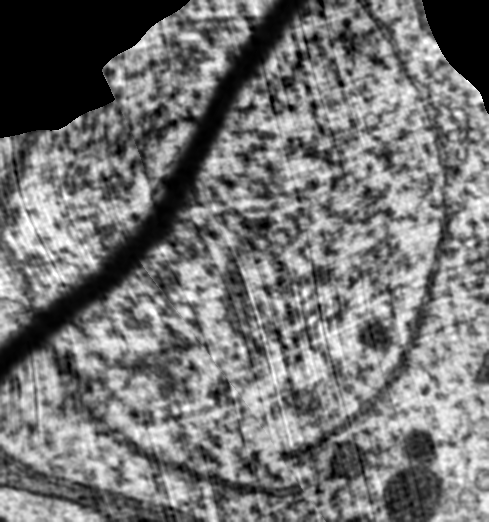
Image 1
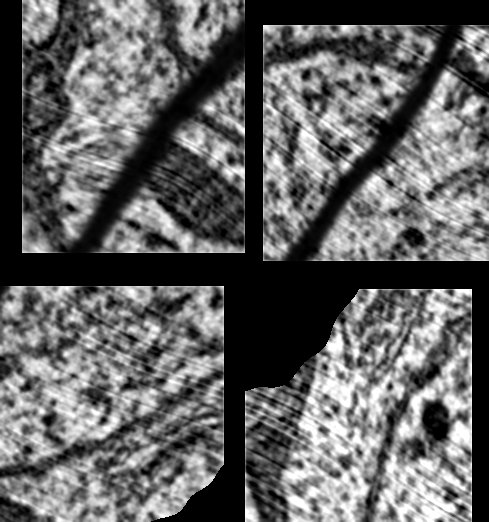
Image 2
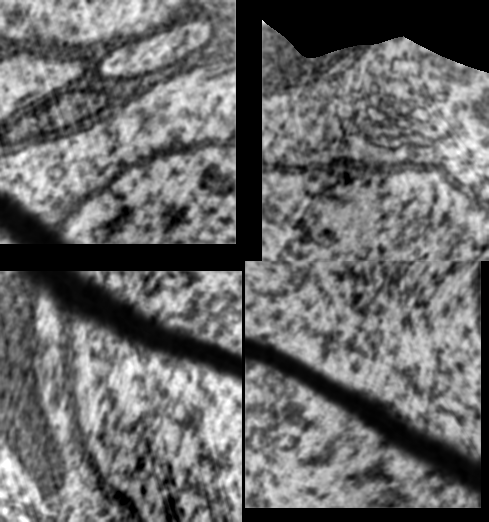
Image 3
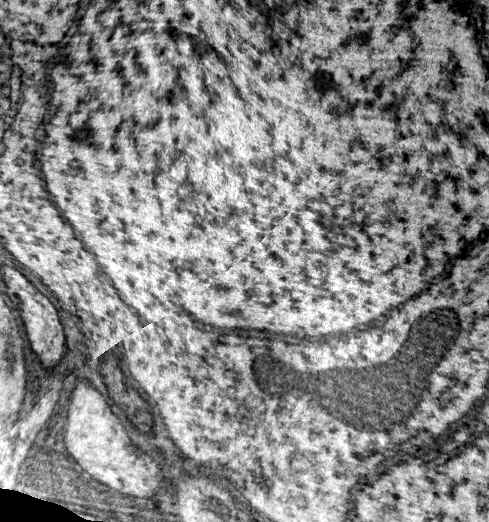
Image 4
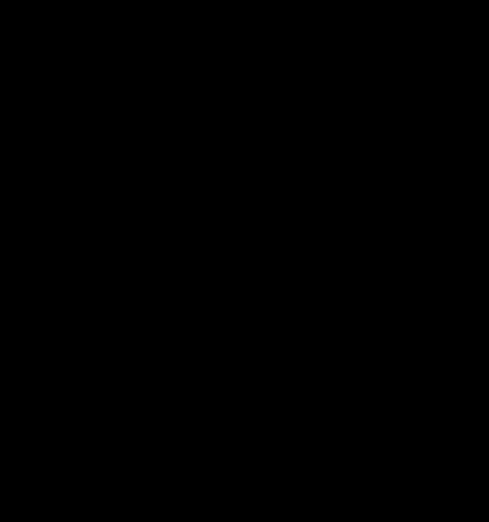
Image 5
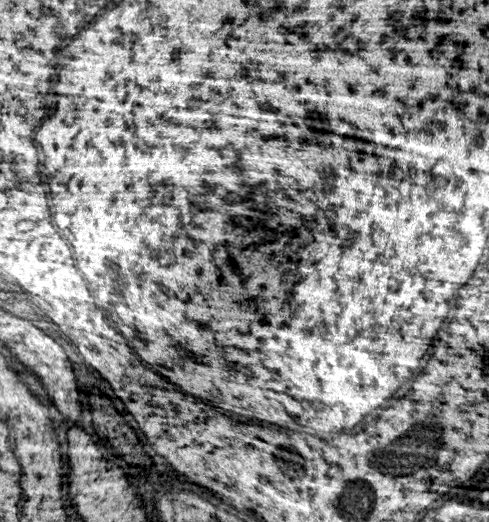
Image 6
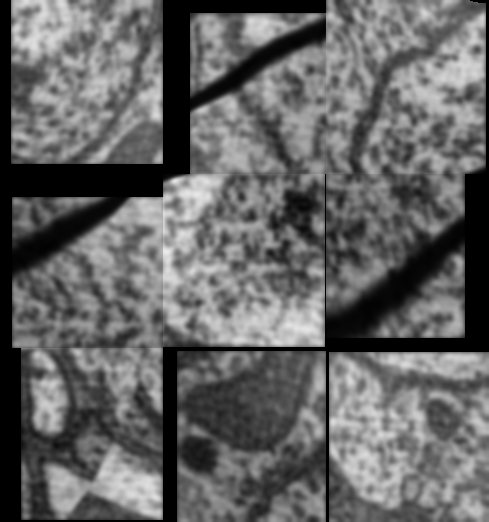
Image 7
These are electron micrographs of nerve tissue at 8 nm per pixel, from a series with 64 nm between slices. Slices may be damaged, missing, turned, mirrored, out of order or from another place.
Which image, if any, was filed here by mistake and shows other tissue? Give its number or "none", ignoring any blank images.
none

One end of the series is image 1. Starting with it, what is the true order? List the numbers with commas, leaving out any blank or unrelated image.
1, 6, 3, 7, 4, 2

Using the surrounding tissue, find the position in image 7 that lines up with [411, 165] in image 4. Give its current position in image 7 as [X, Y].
[76, 343]

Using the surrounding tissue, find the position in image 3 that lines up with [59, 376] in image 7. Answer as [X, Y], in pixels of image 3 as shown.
[155, 66]

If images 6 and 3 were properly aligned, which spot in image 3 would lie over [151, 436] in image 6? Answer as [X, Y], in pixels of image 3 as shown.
[40, 147]

